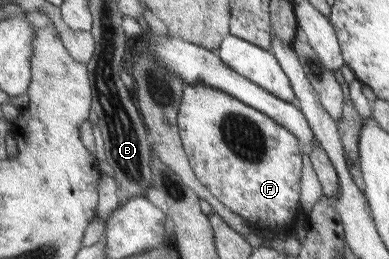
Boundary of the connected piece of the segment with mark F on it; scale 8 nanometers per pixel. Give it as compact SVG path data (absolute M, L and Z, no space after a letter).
M201 83L183 86L177 130L196 179L228 211L270 235L294 223L302 161L292 132L234 96Z

